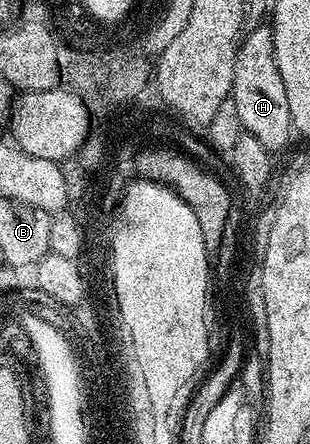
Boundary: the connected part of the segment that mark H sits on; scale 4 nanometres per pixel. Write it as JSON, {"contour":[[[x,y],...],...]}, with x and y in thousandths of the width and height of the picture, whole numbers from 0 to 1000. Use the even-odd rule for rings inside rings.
{"contour":[[[874,56],[826,59],[768,108],[742,216],[755,225],[755,243],[768,243],[768,270],[784,300],[832,306],[832,315],[845,315],[871,342],[910,336],[929,309],[945,309],[935,234],[923,234],[923,196],[910,191],[910,162],[897,162],[897,135],[884,126]]]}

